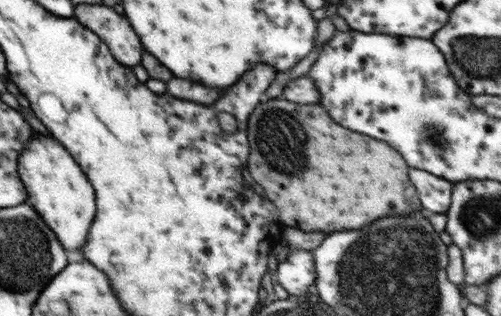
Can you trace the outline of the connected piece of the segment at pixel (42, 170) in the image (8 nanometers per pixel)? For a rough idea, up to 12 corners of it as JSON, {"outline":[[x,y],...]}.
{"outline":[[36,134],[17,157],[29,206],[70,257],[96,217],[70,152]]}

